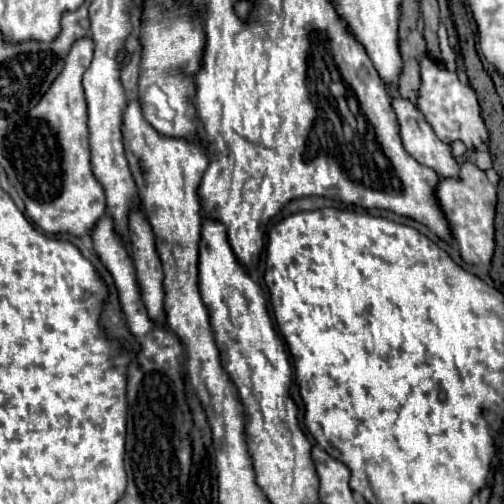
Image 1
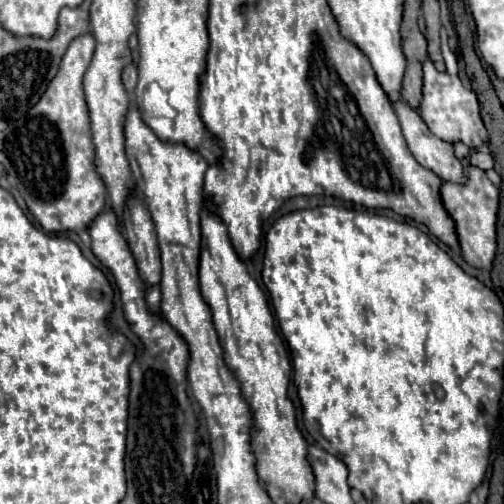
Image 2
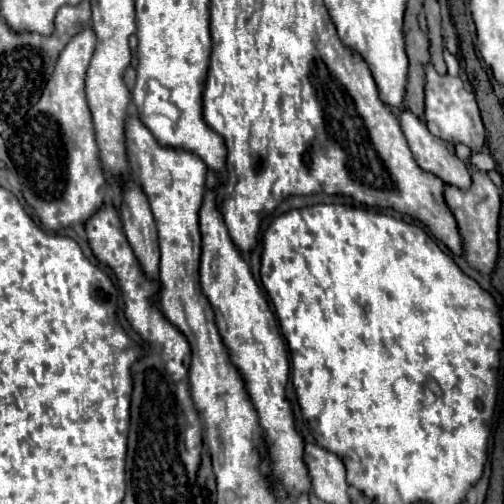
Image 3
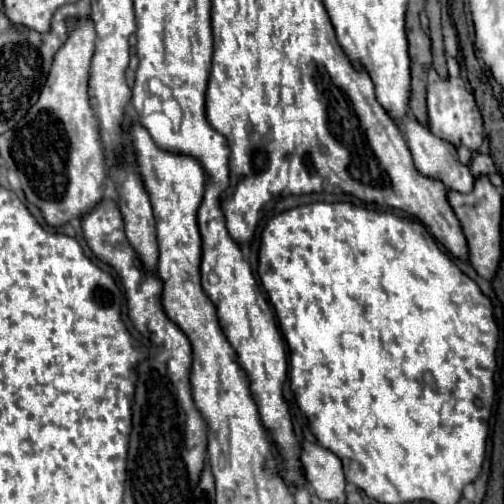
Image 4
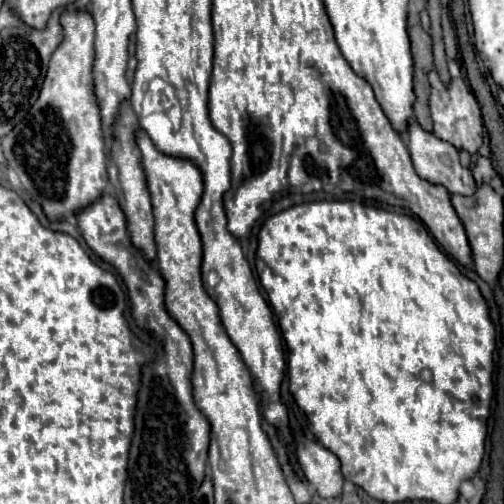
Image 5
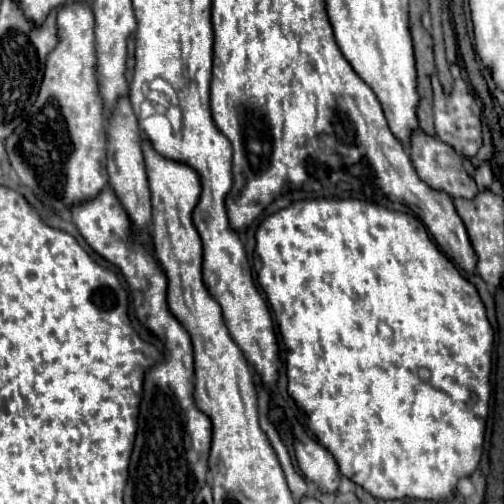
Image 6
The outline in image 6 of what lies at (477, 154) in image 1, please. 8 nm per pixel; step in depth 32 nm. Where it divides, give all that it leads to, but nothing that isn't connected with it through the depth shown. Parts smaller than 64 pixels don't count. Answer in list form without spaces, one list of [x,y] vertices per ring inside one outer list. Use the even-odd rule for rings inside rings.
[[[484,162],[484,164],[478,166],[478,172],[476,172],[474,180],[476,180],[476,184],[478,184],[478,188],[480,188],[482,192],[490,188],[490,184],[492,184],[492,180],[494,180],[494,174],[492,174],[488,162]]]

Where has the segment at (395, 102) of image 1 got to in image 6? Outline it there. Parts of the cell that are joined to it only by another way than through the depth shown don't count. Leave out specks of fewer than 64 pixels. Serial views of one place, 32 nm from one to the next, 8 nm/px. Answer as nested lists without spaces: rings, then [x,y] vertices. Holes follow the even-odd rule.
[[[418,130],[412,136],[412,144],[410,144],[410,158],[414,162],[414,168],[418,172],[418,176],[434,190],[446,192],[450,198],[466,198],[472,200],[478,194],[476,182],[466,174],[464,166],[462,166],[462,158],[456,154],[454,148],[450,148],[448,144],[440,142],[438,138],[426,136],[422,130]]]

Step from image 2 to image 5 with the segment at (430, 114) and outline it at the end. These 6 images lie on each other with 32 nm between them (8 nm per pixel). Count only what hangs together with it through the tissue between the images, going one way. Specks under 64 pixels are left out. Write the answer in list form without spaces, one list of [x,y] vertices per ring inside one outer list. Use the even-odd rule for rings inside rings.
[[[430,72],[430,86],[432,86],[430,110],[432,110],[432,120],[434,120],[434,134],[440,140],[450,142],[458,150],[476,154],[478,148],[482,146],[482,114],[480,114],[480,106],[478,106],[476,98],[470,92],[470,88],[466,86],[466,82],[462,78],[456,78],[456,80],[452,80],[450,86],[444,86],[438,78],[438,74]]]

